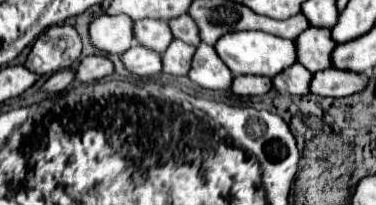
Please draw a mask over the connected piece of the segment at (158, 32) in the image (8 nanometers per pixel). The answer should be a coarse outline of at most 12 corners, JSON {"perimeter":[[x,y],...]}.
{"perimeter":[[164,20],[134,22],[134,38],[162,54],[172,42]]}

